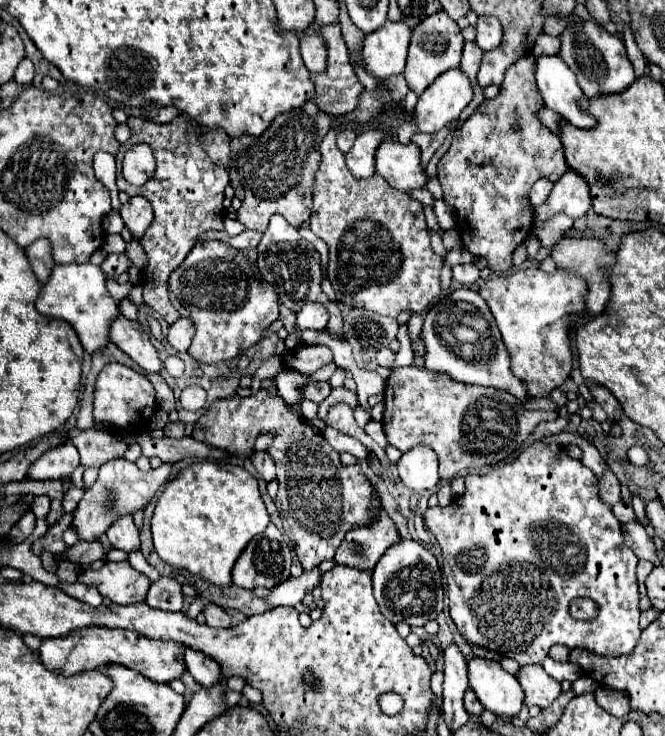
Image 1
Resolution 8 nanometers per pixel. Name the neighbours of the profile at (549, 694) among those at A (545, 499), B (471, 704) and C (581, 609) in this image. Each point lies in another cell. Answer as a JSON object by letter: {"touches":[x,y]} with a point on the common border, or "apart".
{"A":{"touches":[531,664]},"B":"apart","C":"apart"}

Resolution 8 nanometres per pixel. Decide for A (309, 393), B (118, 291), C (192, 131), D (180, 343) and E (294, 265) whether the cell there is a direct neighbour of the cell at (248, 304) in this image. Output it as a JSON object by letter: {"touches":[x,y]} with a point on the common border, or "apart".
{"A":"apart","B":"apart","C":{"touches":[169,277]},"D":{"touches":[194,329]},"E":{"touches":[274,290]}}

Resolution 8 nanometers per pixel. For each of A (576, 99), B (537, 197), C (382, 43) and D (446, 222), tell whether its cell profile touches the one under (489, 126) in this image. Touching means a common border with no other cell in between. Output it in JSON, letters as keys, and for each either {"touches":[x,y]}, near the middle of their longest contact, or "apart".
{"A":{"touches":[535,82]},"B":{"touches":[532,186]},"C":"apart","D":{"touches":[452,209]}}

